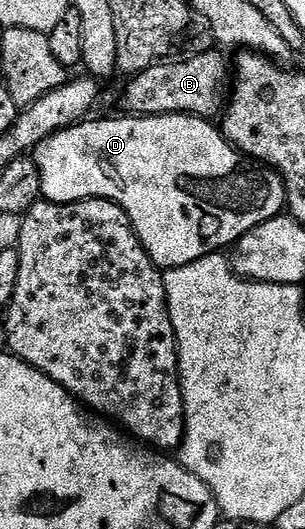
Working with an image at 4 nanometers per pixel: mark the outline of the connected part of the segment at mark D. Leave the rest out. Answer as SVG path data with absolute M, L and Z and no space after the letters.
M141 115L126 118L92 118L90 121L77 123L73 127L65 127L61 131L45 137L45 141L38 143L33 152L33 158L41 177L42 198L49 203L79 203L83 199L108 199L109 202L122 207L129 217L131 228L135 230L135 236L141 241L141 245L149 253L149 257L155 262L156 267L160 269L189 265L201 257L218 252L220 249L230 248L245 233L249 233L249 229L269 221L284 210L287 190L284 189L283 180L280 179L277 172L256 163L254 159L242 159L234 145L223 136L222 130L214 122L201 119L197 115Z

